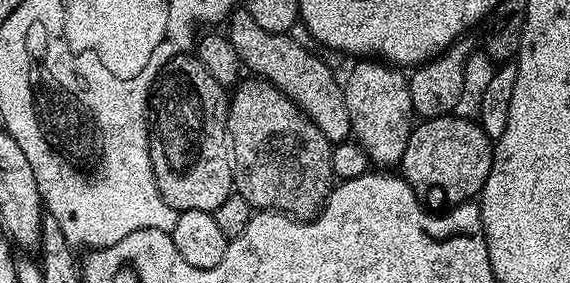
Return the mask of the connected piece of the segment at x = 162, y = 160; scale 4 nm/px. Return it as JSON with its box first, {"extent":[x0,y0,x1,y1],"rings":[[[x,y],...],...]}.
{"extent":[149,53,233,213],"rings":[[[191,53],[167,60],[167,66],[160,71],[157,83],[158,86],[149,96],[149,149],[159,195],[174,211],[214,213],[217,205],[233,194],[233,164],[227,133],[228,92],[220,83],[213,81],[209,69],[205,69],[202,61]]]}

